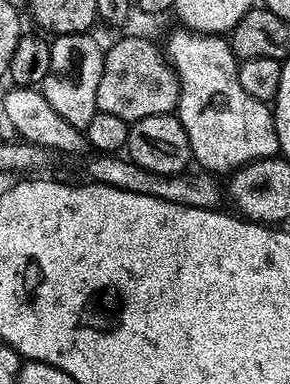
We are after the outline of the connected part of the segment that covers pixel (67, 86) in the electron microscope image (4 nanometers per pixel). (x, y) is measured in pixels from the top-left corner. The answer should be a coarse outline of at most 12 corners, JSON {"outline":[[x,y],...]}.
{"outline":[[87,33],[51,42],[46,103],[74,128],[98,112],[105,50]]}

